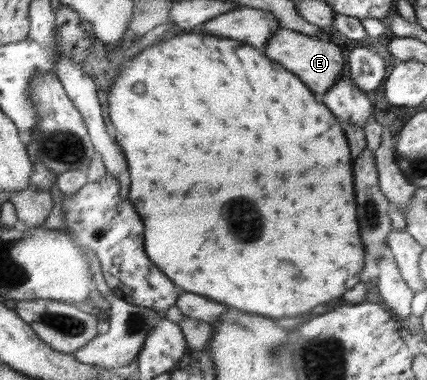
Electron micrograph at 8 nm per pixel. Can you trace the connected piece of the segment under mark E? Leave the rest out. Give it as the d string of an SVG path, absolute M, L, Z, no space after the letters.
M282 28L265 44L262 51L267 58L281 63L297 75L319 98L322 98L331 86L335 86L344 74L345 60L338 45L300 32Z

